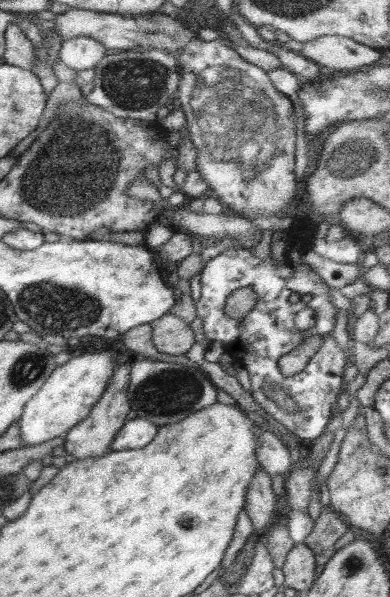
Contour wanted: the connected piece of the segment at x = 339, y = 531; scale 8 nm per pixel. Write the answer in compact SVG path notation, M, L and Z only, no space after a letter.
M322 510L321 516L314 523L313 532L306 537L304 545L312 549L316 560L317 576L336 553L335 543L348 533L344 519L339 513Z

